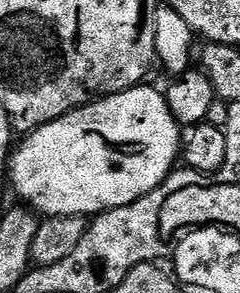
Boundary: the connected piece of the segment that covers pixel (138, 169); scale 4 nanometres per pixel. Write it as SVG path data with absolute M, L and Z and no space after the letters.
M150 85L132 87L129 91L124 91L118 95L107 95L92 103L87 103L83 107L78 107L76 111L70 111L69 114L59 117L50 123L44 123L35 131L30 131L24 136L25 139L25 167L33 171L33 184L25 187L21 195L27 202L33 203L34 212L42 211L45 217L96 217L104 212L115 210L117 207L130 206L139 201L144 195L156 191L170 174L170 169L176 168L179 163L179 156L183 151L183 131L179 126L177 119L171 113L169 103L165 100L164 94Z

